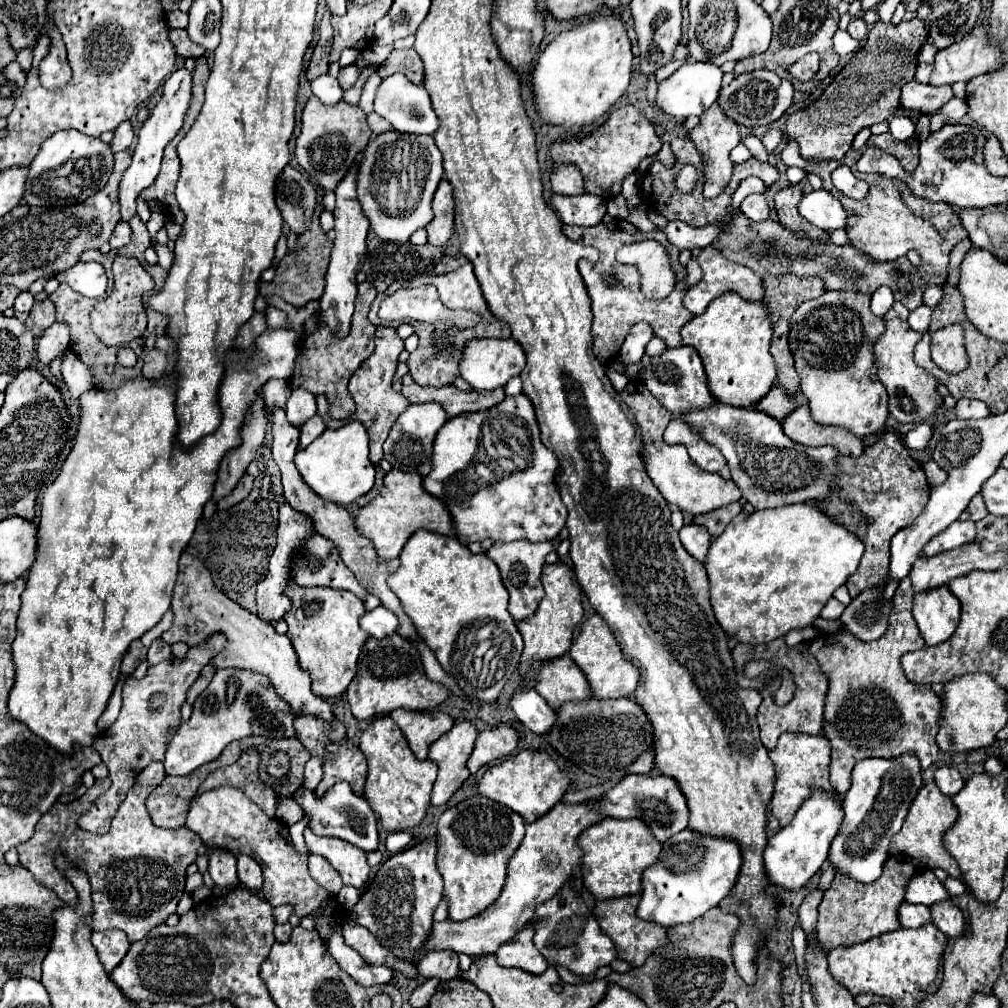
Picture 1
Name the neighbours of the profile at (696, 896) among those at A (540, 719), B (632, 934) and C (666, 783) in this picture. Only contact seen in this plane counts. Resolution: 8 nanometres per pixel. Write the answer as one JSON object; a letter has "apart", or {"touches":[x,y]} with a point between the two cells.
{"A":"apart","B":{"touches":[646,920]},"C":{"touches":[674,834]}}

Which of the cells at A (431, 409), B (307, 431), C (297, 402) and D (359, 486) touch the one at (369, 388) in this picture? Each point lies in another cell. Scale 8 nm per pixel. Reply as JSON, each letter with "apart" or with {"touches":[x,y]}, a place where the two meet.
{"A":{"touches":[390,430]},"B":{"touches":[322,420]},"C":{"touches":[316,404]},"D":{"touches":[366,435]}}

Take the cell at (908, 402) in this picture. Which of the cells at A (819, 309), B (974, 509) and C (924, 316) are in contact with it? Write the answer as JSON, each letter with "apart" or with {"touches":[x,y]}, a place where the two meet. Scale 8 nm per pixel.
{"A":{"touches":[879,378]},"B":"apart","C":{"touches":[914,329]}}

